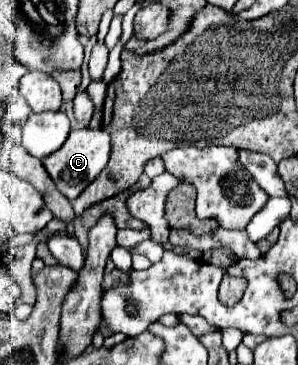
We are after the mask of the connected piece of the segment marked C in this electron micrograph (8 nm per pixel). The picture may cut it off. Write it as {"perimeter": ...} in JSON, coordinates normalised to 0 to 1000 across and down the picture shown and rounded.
{"perimeter":[[[265,353],[265,359],[238,359],[225,386],[211,392],[211,403],[198,414],[185,414],[178,425],[144,436],[144,452],[158,463],[158,474],[171,479],[185,512],[232,545],[258,545],[285,512],[352,463],[359,441],[366,441],[366,364],[346,353]]]}

